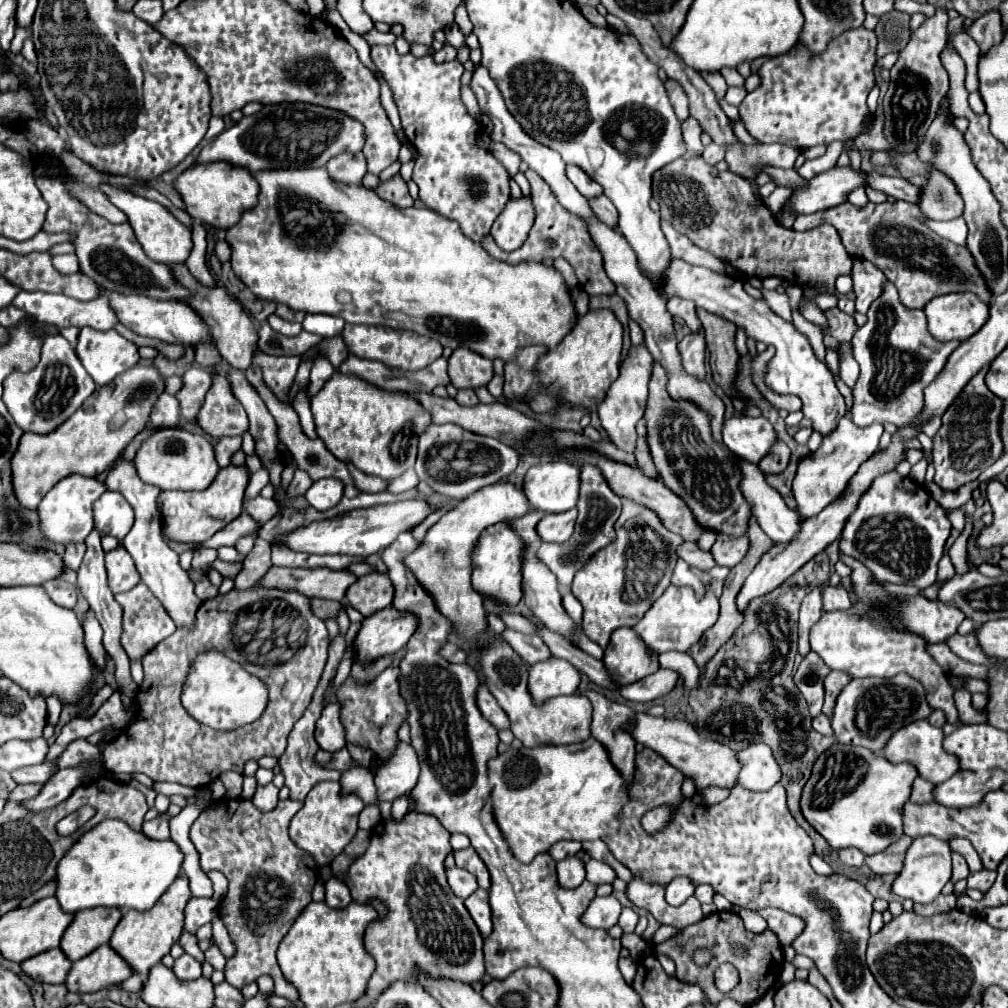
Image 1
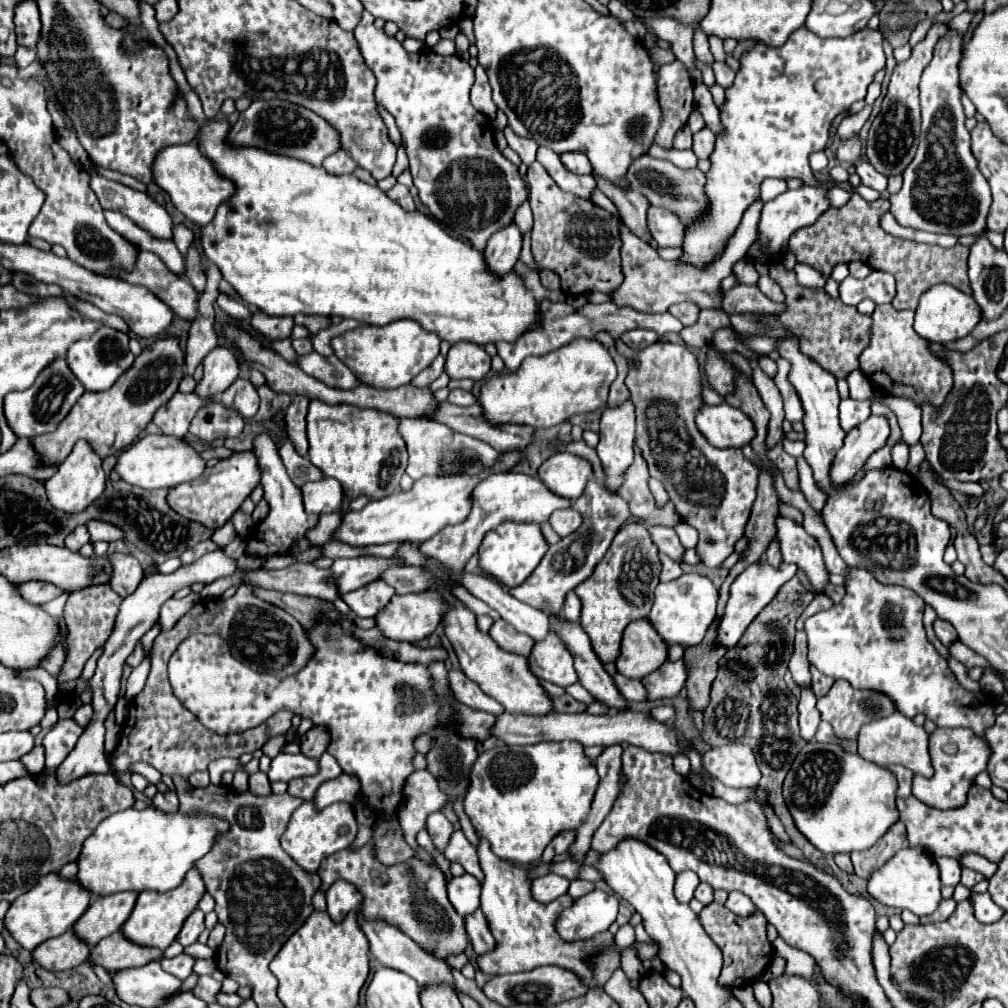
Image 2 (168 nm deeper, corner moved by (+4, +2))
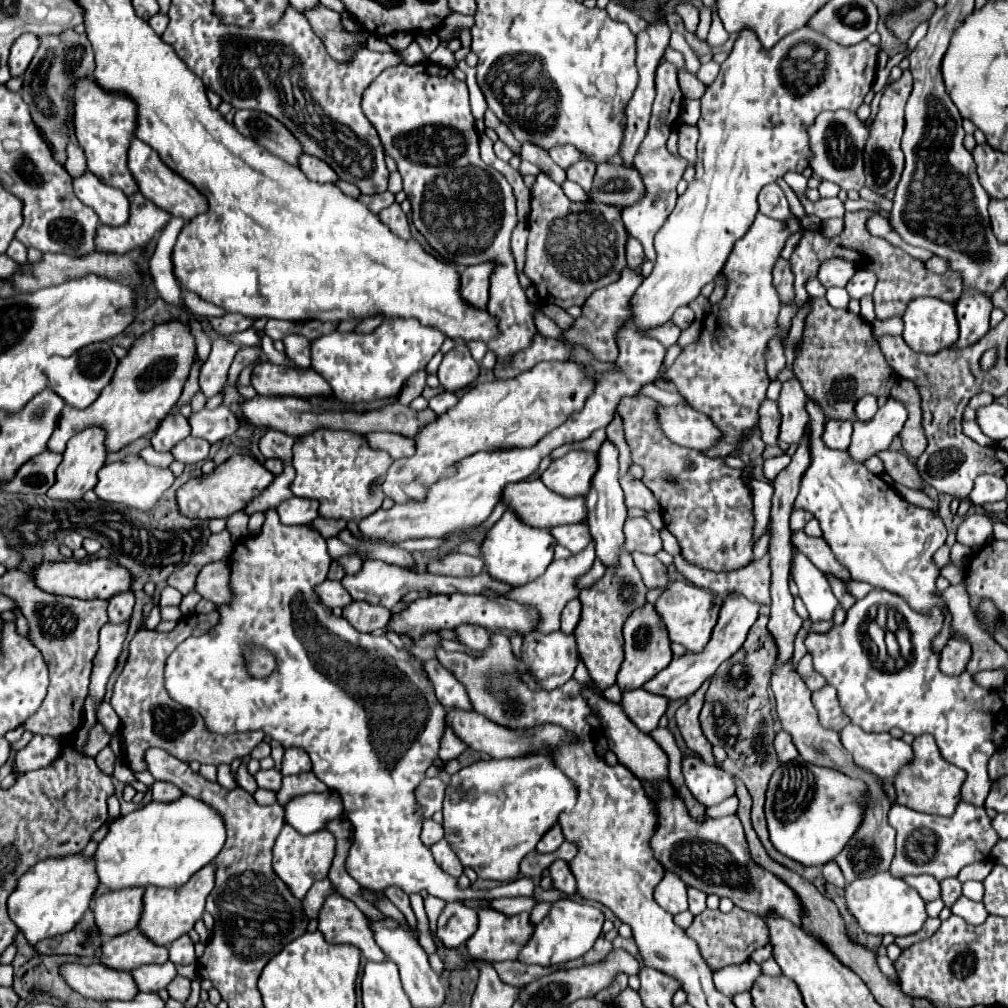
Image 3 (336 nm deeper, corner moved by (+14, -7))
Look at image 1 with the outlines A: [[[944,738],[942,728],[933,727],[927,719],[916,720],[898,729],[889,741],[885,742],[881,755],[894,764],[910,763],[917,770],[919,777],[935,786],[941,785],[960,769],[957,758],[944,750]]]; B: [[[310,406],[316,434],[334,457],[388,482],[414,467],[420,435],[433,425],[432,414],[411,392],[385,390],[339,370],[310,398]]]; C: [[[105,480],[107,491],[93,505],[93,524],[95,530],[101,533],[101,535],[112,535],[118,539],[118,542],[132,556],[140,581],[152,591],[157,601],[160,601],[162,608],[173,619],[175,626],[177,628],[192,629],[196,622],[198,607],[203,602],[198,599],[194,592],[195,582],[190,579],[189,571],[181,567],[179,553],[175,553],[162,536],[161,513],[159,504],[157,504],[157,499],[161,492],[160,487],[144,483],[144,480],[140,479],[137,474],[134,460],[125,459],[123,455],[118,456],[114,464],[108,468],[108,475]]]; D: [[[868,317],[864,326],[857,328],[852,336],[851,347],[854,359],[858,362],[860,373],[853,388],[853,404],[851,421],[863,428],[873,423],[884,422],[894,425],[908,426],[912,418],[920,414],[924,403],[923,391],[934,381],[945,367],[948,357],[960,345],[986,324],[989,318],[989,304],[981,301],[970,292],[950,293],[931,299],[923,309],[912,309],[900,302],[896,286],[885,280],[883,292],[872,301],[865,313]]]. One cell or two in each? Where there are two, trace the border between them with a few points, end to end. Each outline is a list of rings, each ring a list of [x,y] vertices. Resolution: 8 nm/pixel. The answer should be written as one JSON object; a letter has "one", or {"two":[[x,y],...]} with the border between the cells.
{"A":"one","B":"one","C":{"two":[[107,490],[117,491],[129,504],[134,514],[133,523],[121,542]]},"D":{"two":[[924,310],[927,330],[934,338],[941,341],[953,339],[960,341]]}}

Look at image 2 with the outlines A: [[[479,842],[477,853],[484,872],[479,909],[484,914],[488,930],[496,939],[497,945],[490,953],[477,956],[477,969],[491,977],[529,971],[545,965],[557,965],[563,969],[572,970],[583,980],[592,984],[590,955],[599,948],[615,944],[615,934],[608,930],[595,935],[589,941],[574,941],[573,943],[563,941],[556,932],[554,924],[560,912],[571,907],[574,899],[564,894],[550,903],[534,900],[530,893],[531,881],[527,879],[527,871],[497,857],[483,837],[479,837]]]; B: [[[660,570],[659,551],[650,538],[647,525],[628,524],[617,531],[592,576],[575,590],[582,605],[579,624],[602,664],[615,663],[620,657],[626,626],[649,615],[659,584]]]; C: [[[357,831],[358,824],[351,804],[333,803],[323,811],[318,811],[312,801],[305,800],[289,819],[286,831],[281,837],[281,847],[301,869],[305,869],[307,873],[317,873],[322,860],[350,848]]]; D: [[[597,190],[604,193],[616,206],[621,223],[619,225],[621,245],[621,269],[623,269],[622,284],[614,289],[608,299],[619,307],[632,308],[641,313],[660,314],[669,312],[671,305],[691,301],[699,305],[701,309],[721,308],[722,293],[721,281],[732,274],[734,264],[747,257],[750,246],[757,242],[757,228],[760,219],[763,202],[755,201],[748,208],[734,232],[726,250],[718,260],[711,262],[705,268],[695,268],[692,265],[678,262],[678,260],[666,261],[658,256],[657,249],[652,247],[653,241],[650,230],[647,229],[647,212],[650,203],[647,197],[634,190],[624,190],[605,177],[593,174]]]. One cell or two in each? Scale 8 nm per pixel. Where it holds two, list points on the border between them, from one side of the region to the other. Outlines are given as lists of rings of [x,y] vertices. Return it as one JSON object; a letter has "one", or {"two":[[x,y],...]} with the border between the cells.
{"A":"one","B":"one","C":"one","D":{"two":[[621,222],[640,239],[650,244]]}}

